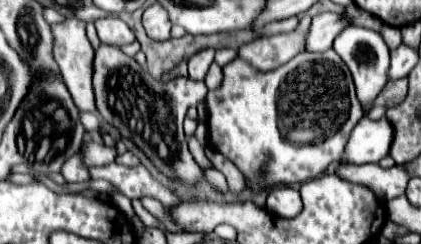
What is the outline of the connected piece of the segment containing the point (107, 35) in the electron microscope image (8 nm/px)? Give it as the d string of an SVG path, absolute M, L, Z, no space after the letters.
M105 17L105 19L97 19L95 21L97 27L97 35L103 43L109 45L117 45L123 47L127 43L135 41L135 33L129 29L129 25L125 21L121 21L119 17Z

